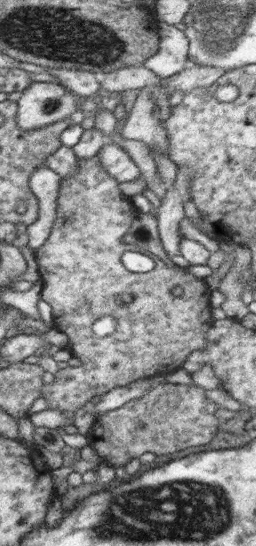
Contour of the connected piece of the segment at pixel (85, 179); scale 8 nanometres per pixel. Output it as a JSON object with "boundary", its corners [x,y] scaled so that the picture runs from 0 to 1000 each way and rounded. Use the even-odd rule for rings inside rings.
{"boundary":[[[383,284],[340,293],[301,291],[301,310],[293,315],[270,322],[234,326],[230,355],[219,366],[219,401],[211,403],[203,419],[195,421],[195,430],[184,434],[176,447],[160,451],[160,454],[148,454],[133,465],[145,485],[152,485],[160,513],[172,518],[160,546],[199,560],[207,590],[219,595],[219,601],[262,615],[270,630],[266,637],[281,650],[309,656],[316,661],[313,670],[270,670],[223,678],[211,685],[211,698],[195,703],[168,703],[160,727],[172,727],[188,734],[191,749],[230,749],[277,769],[285,769],[293,755],[305,749],[324,747],[344,734],[355,734],[359,727],[371,727],[371,723],[395,725],[414,722],[426,714],[441,714],[441,711],[504,705],[504,701],[520,701],[520,698],[543,694],[598,690],[613,685],[676,681],[715,670],[715,665],[754,643],[777,645],[801,639],[809,608],[824,603],[824,593],[832,592],[824,575],[828,562],[820,560],[820,540],[832,535],[832,518],[824,515],[797,516],[793,511],[742,502],[742,498],[715,489],[691,491],[691,487],[684,487],[684,491],[668,491],[668,487],[652,487],[652,484],[629,478],[629,474],[605,465],[586,465],[574,456],[527,447],[504,447],[488,441],[484,432],[496,429],[512,410],[527,407],[527,399],[543,399],[547,390],[551,388],[520,374],[508,363],[480,357],[480,352],[473,353],[465,348],[465,333],[402,311]],[[492,460],[563,463],[570,469],[598,474],[605,489],[598,495],[566,498],[566,502],[520,502],[520,498],[504,498],[504,495],[492,495],[473,476],[473,469]],[[676,527],[707,527],[715,538],[684,542],[684,538],[676,538]],[[484,538],[516,540],[523,546],[504,555],[449,551],[469,540]]]}

